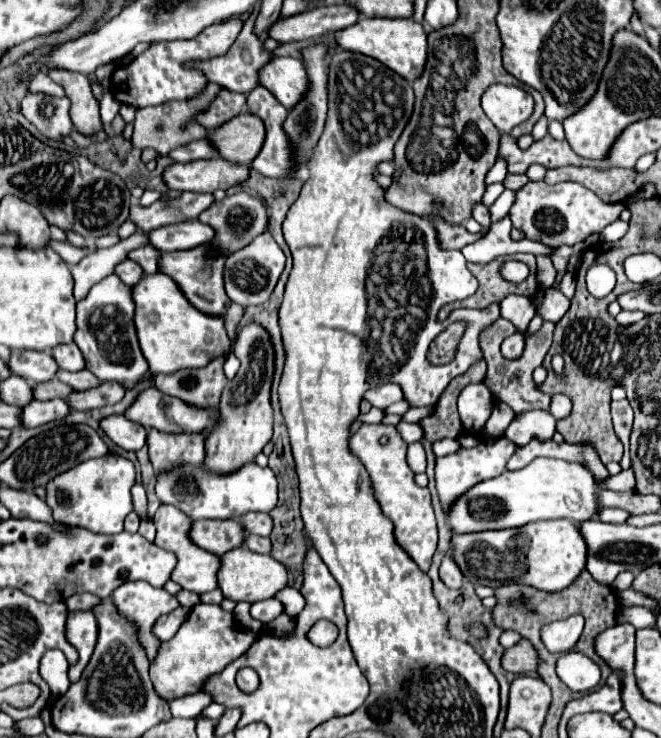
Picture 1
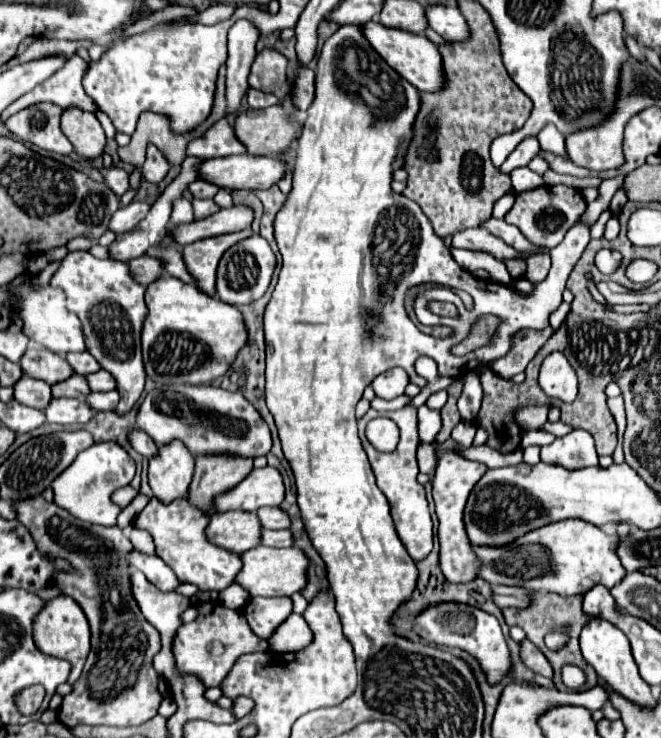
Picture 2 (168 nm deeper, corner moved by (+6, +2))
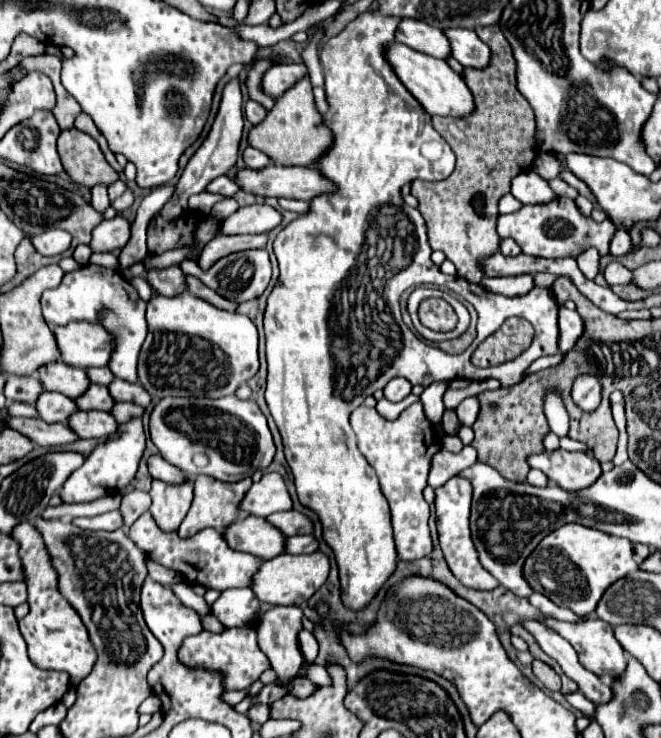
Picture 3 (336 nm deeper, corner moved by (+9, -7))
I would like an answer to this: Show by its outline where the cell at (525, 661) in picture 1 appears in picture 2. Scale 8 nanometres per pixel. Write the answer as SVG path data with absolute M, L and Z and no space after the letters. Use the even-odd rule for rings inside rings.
M523 640L523 642L521 642L521 658L523 658L523 662L525 662L531 670L543 674L544 677L553 678L553 668L551 668L551 664L547 662L547 658L543 656L543 652L541 652L533 642L529 642L529 640Z

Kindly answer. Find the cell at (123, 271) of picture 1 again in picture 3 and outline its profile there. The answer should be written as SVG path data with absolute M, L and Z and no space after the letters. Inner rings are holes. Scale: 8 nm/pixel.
M172 265L166 269L148 269L146 281L152 287L152 291L164 297L174 297L186 289L184 273L180 271L178 265Z

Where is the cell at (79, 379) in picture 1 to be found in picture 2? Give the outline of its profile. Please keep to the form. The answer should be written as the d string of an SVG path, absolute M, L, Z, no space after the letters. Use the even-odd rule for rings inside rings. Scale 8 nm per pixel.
M99 370L99 372L95 372L95 374L89 374L87 380L89 380L89 386L91 386L95 392L99 392L99 390L105 392L105 390L115 390L115 388L117 388L115 378L113 378L107 370Z

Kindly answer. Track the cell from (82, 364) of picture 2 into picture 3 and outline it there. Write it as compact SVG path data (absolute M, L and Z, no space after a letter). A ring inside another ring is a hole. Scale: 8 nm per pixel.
M90 367L90 369L84 369L90 383L98 383L98 385L108 385L114 375L108 371L108 367Z

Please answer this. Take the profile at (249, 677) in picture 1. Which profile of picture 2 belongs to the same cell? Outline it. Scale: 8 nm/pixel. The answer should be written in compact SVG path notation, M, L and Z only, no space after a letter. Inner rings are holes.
M241 696L241 698L237 698L237 700L235 700L235 708L233 708L233 712L235 712L235 716L237 716L237 718L247 716L251 710L253 710L253 700L251 700L251 698Z

